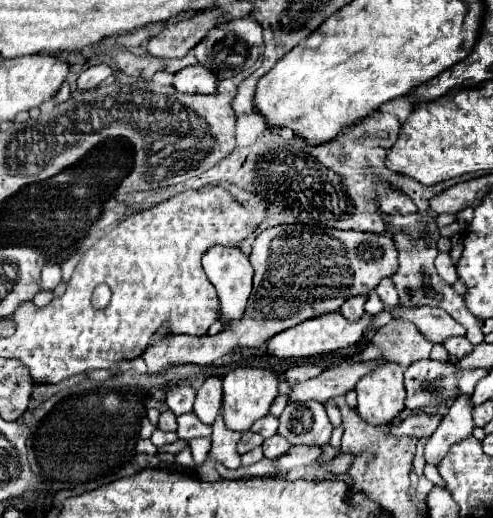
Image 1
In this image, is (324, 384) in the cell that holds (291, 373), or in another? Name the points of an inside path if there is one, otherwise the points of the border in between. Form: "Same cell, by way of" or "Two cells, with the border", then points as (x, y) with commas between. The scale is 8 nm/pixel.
Two cells, with the border (292, 385), (307, 382), (308, 380), (314, 379), (316, 378), (316, 376), (320, 376), (323, 370)

